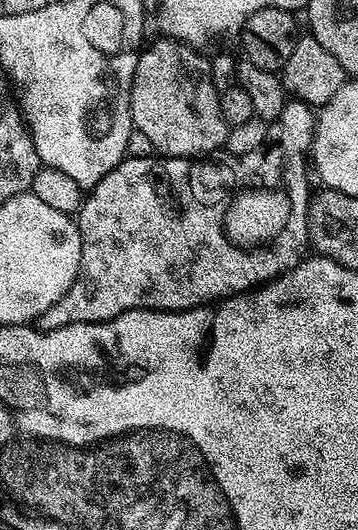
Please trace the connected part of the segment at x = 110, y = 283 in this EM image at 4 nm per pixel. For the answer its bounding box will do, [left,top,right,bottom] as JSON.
[36,101,316,331]

